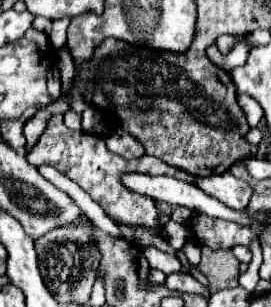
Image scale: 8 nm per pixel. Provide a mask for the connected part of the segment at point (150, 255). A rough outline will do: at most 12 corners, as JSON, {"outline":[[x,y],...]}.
{"outline":[[155,247],[141,249],[153,269],[165,275],[183,271],[175,255]]}

